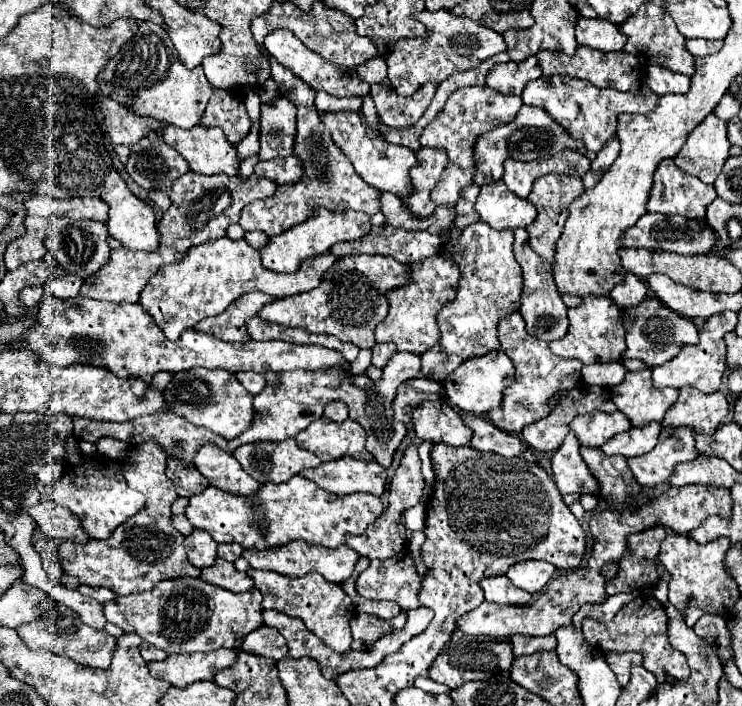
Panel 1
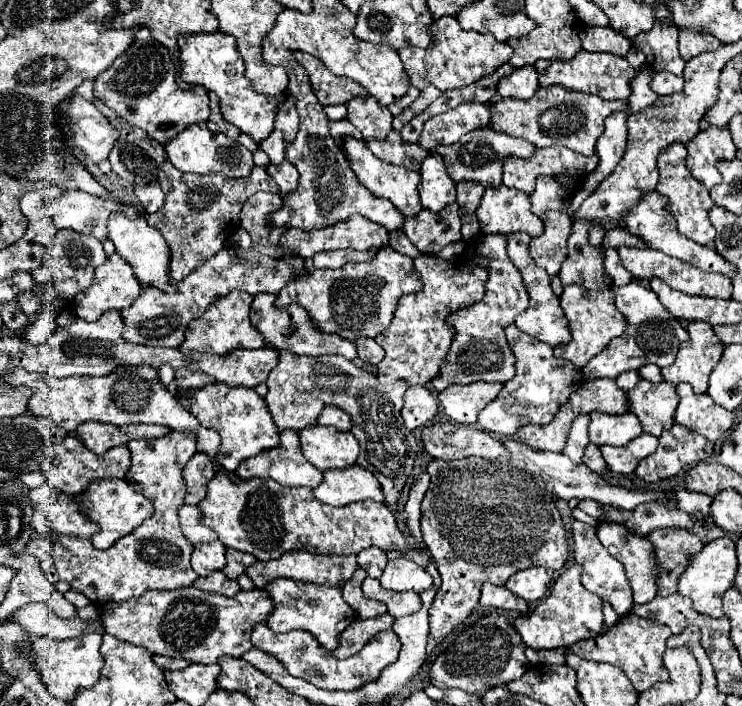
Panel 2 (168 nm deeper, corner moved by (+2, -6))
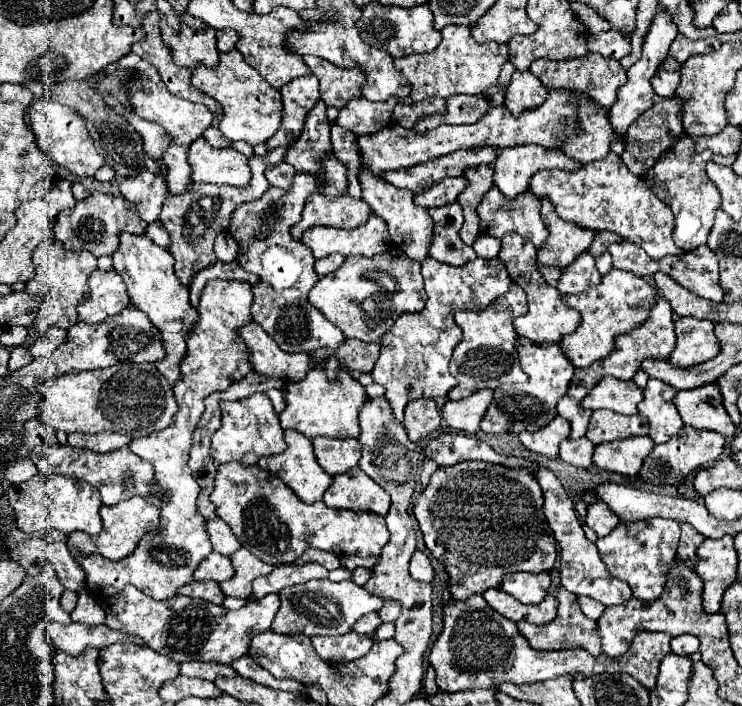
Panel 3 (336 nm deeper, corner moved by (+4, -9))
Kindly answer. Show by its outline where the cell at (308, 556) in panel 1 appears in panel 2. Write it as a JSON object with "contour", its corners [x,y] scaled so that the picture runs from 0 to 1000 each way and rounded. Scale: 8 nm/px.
{"contour":[[[404,779],[404,782],[385,782],[375,793],[342,796],[332,807],[332,816],[342,824],[345,833],[358,833],[364,824],[375,819],[391,819],[391,822],[423,824],[423,827],[439,827],[439,830],[464,830],[480,805],[482,805],[480,788],[431,788],[431,785]]]}

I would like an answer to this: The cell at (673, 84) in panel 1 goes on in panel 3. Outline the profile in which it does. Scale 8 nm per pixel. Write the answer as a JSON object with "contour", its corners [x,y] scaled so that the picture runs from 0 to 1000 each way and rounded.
{"contour":[[[887,101],[879,112],[879,123],[887,137],[908,137],[914,120],[916,120],[916,103]]]}

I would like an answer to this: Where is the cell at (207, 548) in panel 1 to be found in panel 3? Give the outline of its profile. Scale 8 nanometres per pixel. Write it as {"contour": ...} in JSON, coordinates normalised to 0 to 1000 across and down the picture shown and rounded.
{"contour":[[[283,783],[278,792],[270,795],[270,800],[264,803],[261,809],[261,820],[264,823],[278,823],[278,820],[286,820],[291,826],[299,826],[305,820],[310,820],[315,814],[315,806],[313,806],[313,797],[307,789],[302,786],[294,786],[294,783]]]}

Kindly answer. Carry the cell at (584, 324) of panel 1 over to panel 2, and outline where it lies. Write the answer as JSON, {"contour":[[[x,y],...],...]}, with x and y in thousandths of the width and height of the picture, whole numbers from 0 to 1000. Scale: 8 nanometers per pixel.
{"contour":[[[760,405],[760,414],[755,419],[755,431],[760,445],[768,453],[768,467],[771,467],[771,484],[747,493],[747,501],[752,507],[763,507],[771,516],[776,516],[776,521],[787,521],[803,501],[809,501],[817,487],[822,484],[822,479],[836,476],[836,459],[844,462],[844,453],[836,448],[827,425],[825,425],[825,411],[792,411],[792,408],[782,408],[776,405]]]}

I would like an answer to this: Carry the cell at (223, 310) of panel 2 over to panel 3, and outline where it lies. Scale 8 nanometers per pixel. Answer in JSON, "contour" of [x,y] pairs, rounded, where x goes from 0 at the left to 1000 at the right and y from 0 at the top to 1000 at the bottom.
{"contour":[[[280,398],[267,432],[267,455],[251,475],[253,497],[243,514],[245,537],[235,545],[235,562],[240,568],[240,588],[232,605],[186,619],[175,627],[175,636],[208,661],[208,684],[202,687],[202,701],[218,710],[216,718],[216,746],[213,752],[194,758],[181,786],[162,795],[137,792],[137,786],[111,786],[100,783],[116,812],[116,834],[127,846],[151,846],[162,840],[173,826],[202,843],[205,848],[226,848],[240,840],[240,834],[259,823],[264,800],[286,783],[275,732],[264,724],[264,704],[270,687],[259,678],[253,664],[253,644],[259,633],[259,616],[264,610],[267,593],[275,582],[278,559],[288,554],[305,554],[313,542],[321,542],[340,525],[337,497],[323,480],[323,466],[334,460],[340,432],[340,404],[326,398]]]}

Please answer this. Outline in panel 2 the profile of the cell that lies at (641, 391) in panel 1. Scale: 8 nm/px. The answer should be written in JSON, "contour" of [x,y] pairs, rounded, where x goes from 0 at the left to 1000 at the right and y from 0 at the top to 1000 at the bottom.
{"contour":[[[863,538],[849,555],[849,584],[860,589],[868,612],[879,618],[889,618],[898,606],[908,603],[908,584],[914,575],[911,550],[900,541],[879,544],[873,538]]]}

